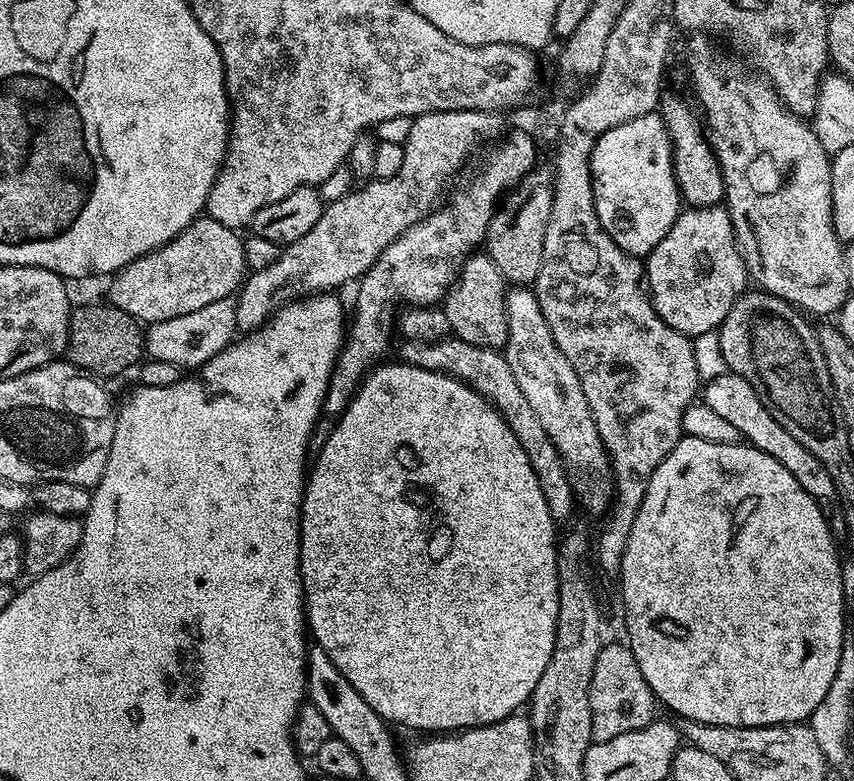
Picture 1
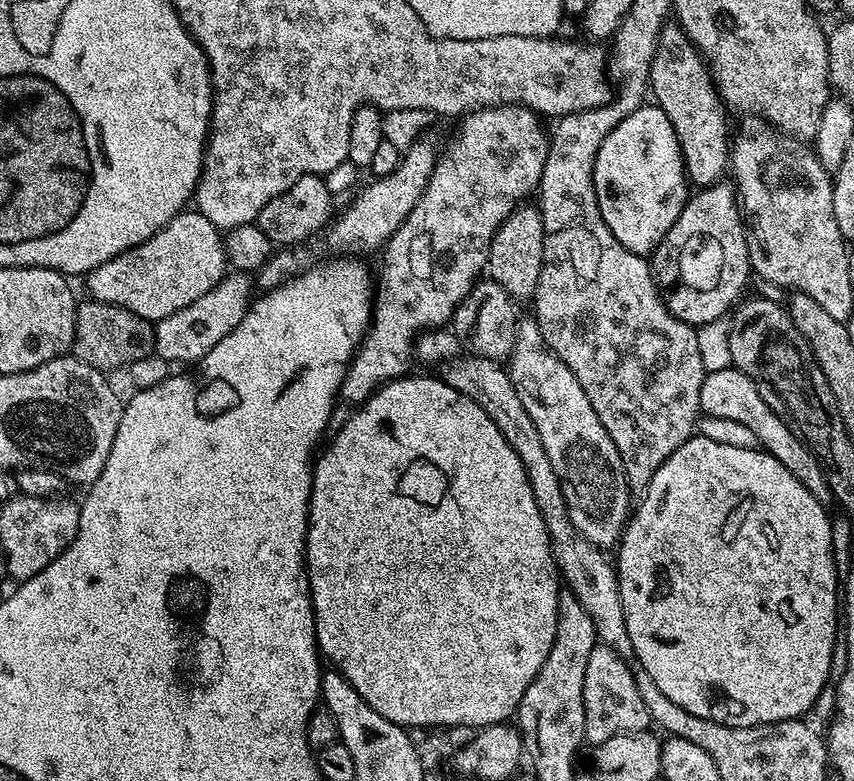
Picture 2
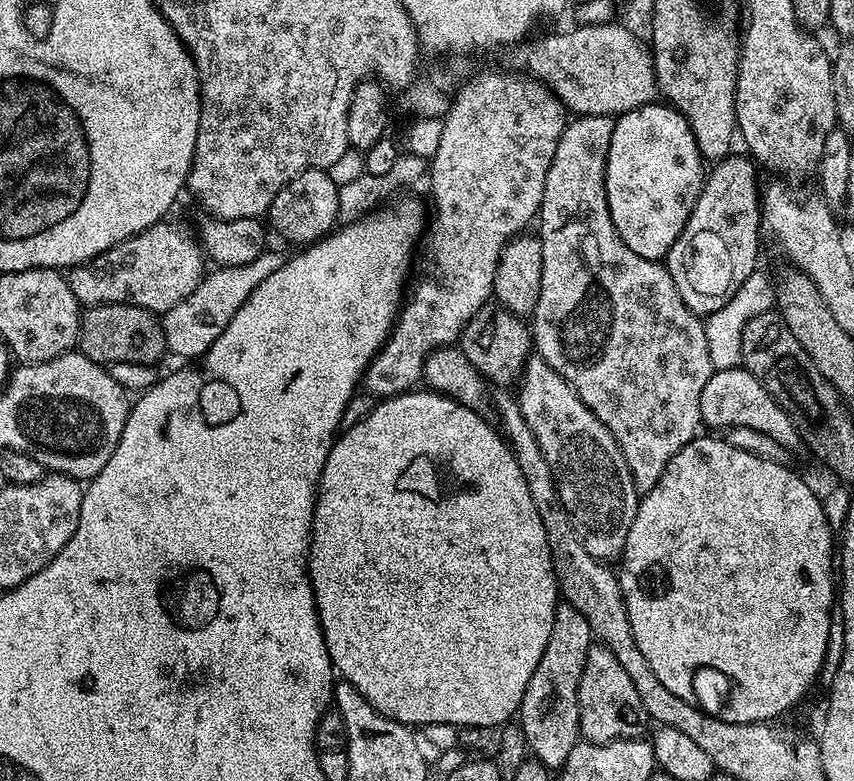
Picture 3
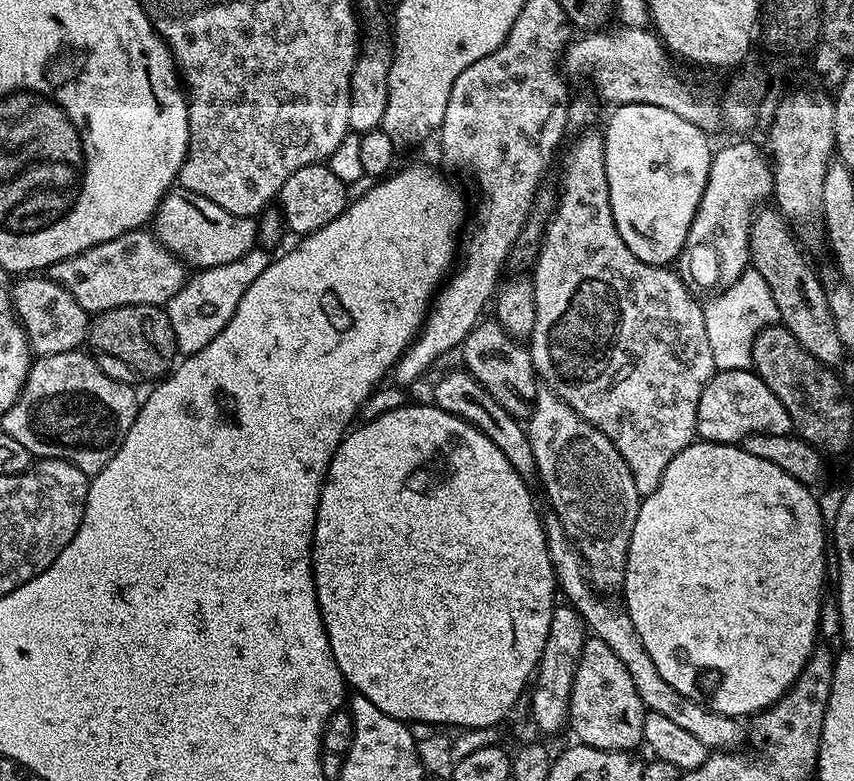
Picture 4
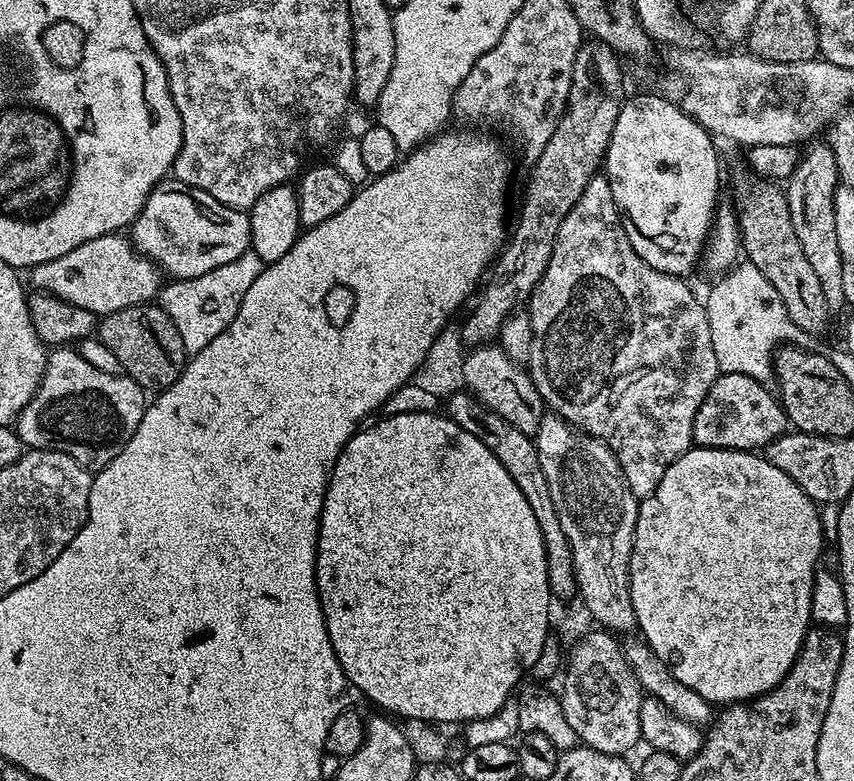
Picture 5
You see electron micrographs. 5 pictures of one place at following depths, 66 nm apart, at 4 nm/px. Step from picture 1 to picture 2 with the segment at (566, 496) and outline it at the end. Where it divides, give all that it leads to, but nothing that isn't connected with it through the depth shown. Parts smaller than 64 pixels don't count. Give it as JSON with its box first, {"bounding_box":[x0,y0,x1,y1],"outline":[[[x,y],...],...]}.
{"bounding_box":[442,354,632,658],"outline":[[[461,354],[443,365],[442,379],[454,390],[466,394],[502,430],[502,438],[510,442],[514,454],[522,458],[522,466],[534,490],[534,500],[538,502],[538,514],[542,514],[542,522],[546,522],[546,530],[550,534],[552,557],[566,585],[567,591],[582,602],[590,620],[594,622],[594,630],[599,643],[610,646],[616,653],[625,658],[632,656],[630,634],[626,630],[626,614],[622,610],[622,594],[618,586],[616,570],[611,559],[608,560],[601,549],[596,548],[570,522],[570,510],[566,508],[566,494],[562,494],[562,482],[558,482],[558,474],[554,474],[554,466],[546,454],[546,446],[542,446],[542,437],[538,434],[538,426],[534,426],[530,414],[526,414],[526,406],[518,399],[518,390],[514,390],[514,382],[510,382],[507,367],[501,361],[482,358],[471,354]]]}

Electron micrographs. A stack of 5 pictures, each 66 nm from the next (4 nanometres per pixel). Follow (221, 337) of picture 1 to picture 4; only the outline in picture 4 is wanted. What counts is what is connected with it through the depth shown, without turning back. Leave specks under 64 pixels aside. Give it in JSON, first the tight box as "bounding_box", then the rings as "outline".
{"bounding_box":[166,246,270,353],"outline":[[[257,246],[229,264],[193,271],[182,290],[178,290],[178,294],[168,300],[166,311],[176,335],[177,349],[181,353],[202,351],[227,326],[230,318],[234,318],[234,310],[238,310],[238,302],[242,302],[242,294],[246,294],[246,290],[254,286],[258,274],[266,270],[270,256],[263,251],[267,252],[263,247]]]}

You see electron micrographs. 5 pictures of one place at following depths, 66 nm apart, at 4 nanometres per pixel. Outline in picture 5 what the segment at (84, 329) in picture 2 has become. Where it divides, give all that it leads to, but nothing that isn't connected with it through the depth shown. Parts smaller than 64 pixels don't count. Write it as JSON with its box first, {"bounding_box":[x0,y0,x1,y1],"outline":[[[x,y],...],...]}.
{"bounding_box":[98,303,186,393],"outline":[[[159,303],[130,306],[103,317],[98,324],[98,338],[110,346],[118,362],[122,362],[123,375],[138,382],[149,393],[163,392],[184,373],[186,353],[182,346],[182,334],[178,334],[178,326],[174,326],[174,322],[160,309]]]}

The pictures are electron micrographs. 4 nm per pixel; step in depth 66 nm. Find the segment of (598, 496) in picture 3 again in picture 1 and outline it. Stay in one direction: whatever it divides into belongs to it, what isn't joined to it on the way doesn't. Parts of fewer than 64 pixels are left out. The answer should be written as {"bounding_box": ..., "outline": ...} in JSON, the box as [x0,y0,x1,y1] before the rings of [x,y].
{"bounding_box":[502,286,616,517],"outline":[[[512,286],[507,289],[506,322],[508,340],[504,343],[502,351],[506,362],[510,362],[510,370],[514,370],[518,387],[530,402],[534,414],[538,414],[546,434],[550,434],[550,442],[554,442],[562,458],[564,469],[568,472],[568,480],[572,483],[573,493],[578,497],[579,507],[581,504],[590,515],[603,517],[611,509],[616,494],[616,477],[612,470],[612,460],[598,434],[598,426],[592,417],[590,402],[586,402],[586,394],[582,394],[582,382],[578,382],[578,374],[574,374],[574,366],[570,366],[566,354],[558,350],[558,342],[554,342],[554,334],[550,334],[550,326],[546,326],[542,306],[538,306],[538,298],[531,287]]]}

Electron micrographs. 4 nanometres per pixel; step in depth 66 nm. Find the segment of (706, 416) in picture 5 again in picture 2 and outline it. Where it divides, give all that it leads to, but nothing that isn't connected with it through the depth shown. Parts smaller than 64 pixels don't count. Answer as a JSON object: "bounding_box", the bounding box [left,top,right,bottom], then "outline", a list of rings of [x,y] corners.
{"bounding_box":[700,366,833,506],"outline":[[[731,366],[707,373],[702,382],[700,411],[705,416],[731,418],[734,422],[742,422],[742,426],[747,426],[754,433],[757,445],[774,458],[778,458],[778,462],[782,462],[782,466],[786,466],[786,470],[790,470],[790,474],[794,474],[794,478],[798,478],[798,482],[802,482],[802,486],[806,486],[806,490],[810,490],[810,494],[814,494],[814,498],[818,498],[820,504],[828,506],[833,503],[828,473],[825,472],[824,465],[793,434],[790,426],[786,426],[786,422],[782,422],[782,418],[778,418],[778,414],[774,414],[774,410],[770,410],[766,402],[762,402],[762,394],[758,394],[755,380],[746,378],[746,374]]]}

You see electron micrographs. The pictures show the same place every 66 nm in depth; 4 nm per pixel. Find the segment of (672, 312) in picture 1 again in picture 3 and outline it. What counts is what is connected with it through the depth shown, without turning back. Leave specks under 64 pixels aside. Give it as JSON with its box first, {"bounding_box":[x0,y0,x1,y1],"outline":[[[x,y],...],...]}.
{"bounding_box":[666,154,762,318],"outline":[[[729,154],[715,165],[716,168],[707,173],[704,189],[700,197],[696,199],[694,210],[674,246],[670,246],[666,257],[666,267],[670,278],[674,278],[674,286],[678,288],[678,294],[682,302],[695,316],[706,318],[712,312],[722,310],[730,298],[750,278],[752,272],[757,271],[756,259],[760,256],[760,232],[762,233],[762,221],[760,218],[761,185],[756,185],[756,168],[747,155],[736,156]]]}

